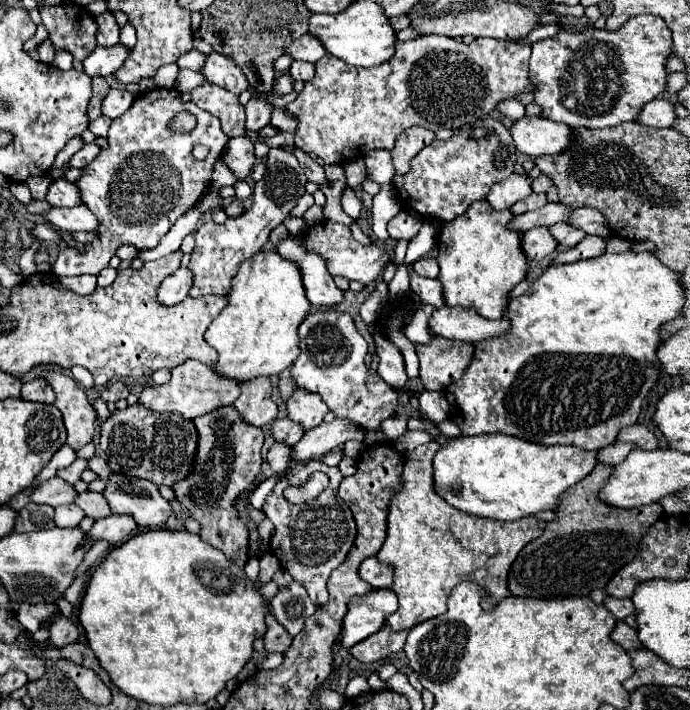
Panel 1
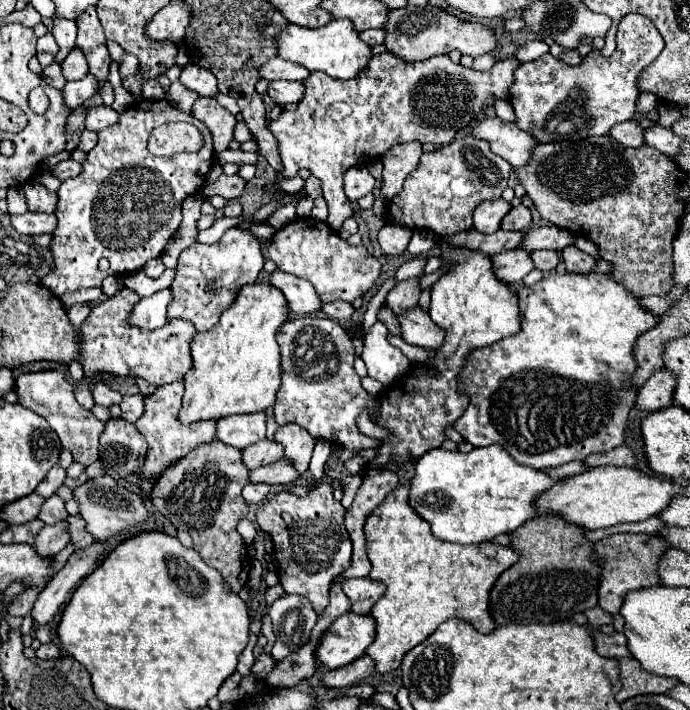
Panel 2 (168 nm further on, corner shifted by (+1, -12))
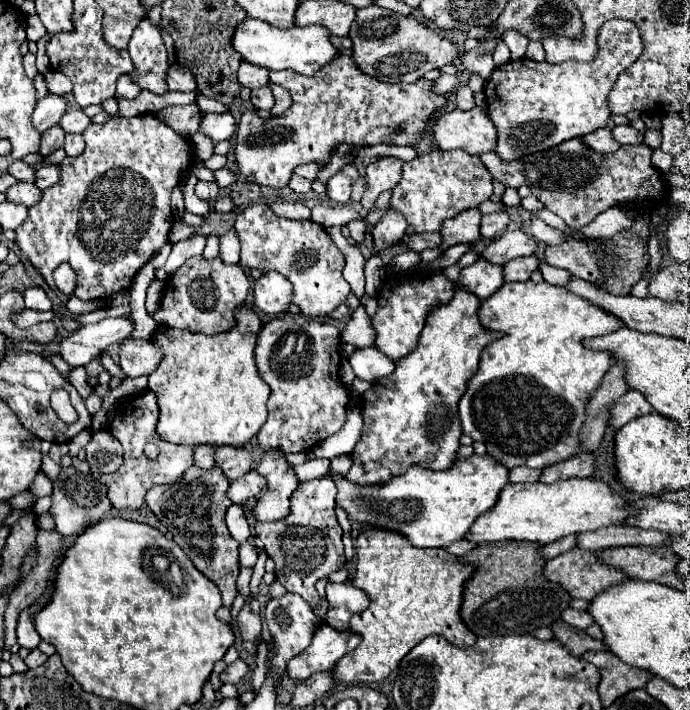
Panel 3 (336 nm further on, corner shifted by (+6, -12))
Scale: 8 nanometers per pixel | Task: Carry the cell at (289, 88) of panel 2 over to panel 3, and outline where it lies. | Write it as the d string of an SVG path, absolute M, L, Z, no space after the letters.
M264 86L264 88L252 90L252 98L250 98L250 102L254 104L256 110L270 110L270 108L274 106L276 98L274 98L272 90L270 90L268 86Z

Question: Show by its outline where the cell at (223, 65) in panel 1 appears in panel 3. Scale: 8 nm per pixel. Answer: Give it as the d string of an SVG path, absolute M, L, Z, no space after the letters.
M172 64L168 68L168 88L170 90L192 92L192 90L196 90L196 76L192 76L192 72L188 72L186 68L180 68L178 64Z

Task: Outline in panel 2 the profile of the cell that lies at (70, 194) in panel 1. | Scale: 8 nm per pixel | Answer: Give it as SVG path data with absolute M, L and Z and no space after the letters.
M27 182L23 186L25 192L25 200L27 200L27 208L35 210L35 212L45 212L45 214L53 214L53 208L57 204L57 194L47 190L41 184L35 182Z

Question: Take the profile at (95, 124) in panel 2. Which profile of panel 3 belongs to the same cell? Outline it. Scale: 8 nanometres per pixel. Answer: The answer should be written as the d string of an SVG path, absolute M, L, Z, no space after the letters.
M82 108L68 110L60 118L60 126L64 128L64 132L70 132L70 134L82 134L90 124L92 124L92 118L86 116L86 112Z

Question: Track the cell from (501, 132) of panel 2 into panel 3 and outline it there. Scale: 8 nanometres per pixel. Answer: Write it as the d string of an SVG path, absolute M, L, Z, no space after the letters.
M486 108L444 112L432 122L432 132L442 150L484 154L496 148L496 126L488 120Z

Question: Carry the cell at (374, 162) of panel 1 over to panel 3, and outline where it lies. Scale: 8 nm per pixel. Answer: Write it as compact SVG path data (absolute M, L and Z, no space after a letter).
M346 164L342 166L330 180L328 180L328 188L326 194L332 202L336 204L346 204L350 200L350 192L352 192L352 184L356 180L360 180L360 172L354 168L354 164Z

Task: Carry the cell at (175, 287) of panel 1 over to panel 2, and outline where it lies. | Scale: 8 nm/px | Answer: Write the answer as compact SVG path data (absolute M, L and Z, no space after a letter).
M161 290L153 296L141 298L135 308L131 310L127 324L135 326L135 328L143 328L143 330L157 330L161 326L167 324L167 316L165 316L165 308L169 304L171 298L171 290Z

